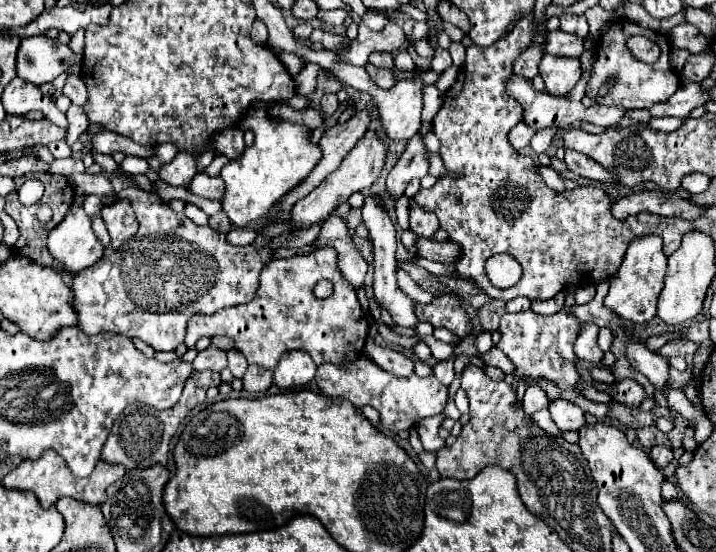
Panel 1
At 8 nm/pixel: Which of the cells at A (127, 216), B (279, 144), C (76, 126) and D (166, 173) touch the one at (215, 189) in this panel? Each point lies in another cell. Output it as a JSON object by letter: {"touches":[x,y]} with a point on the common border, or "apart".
{"A":"apart","B":{"touches":[224,186]},"C":"apart","D":{"touches":[191,179]}}

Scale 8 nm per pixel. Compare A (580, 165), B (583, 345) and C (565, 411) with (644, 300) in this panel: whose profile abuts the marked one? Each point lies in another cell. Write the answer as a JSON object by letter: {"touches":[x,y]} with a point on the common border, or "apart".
{"A":"apart","B":"apart","C":"apart"}

